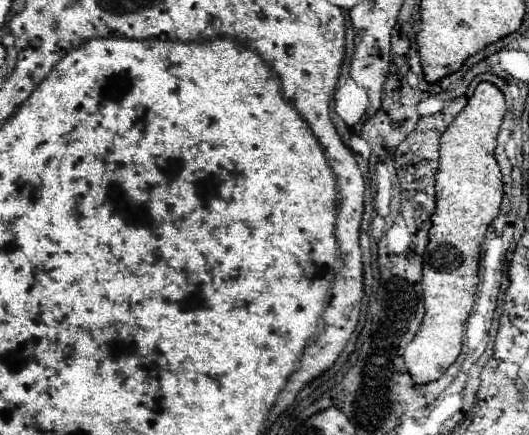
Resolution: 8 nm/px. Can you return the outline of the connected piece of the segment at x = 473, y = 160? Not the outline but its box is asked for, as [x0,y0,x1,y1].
[403,83,505,385]

